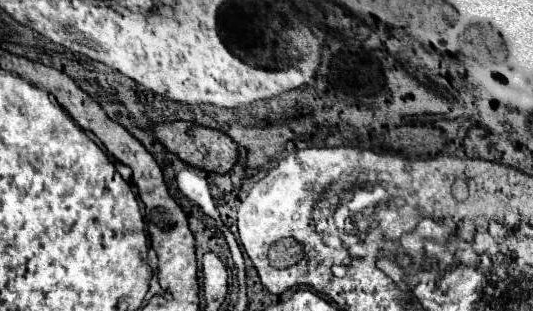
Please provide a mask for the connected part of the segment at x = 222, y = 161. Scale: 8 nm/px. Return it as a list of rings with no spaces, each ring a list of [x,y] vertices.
[[[172,122],[172,124],[158,124],[154,126],[156,138],[172,152],[176,154],[180,160],[184,160],[186,164],[194,166],[194,168],[202,168],[206,172],[216,172],[216,174],[226,174],[234,168],[234,164],[238,162],[238,146],[236,142],[218,130],[212,128],[204,128],[204,126],[196,126],[192,122]]]

